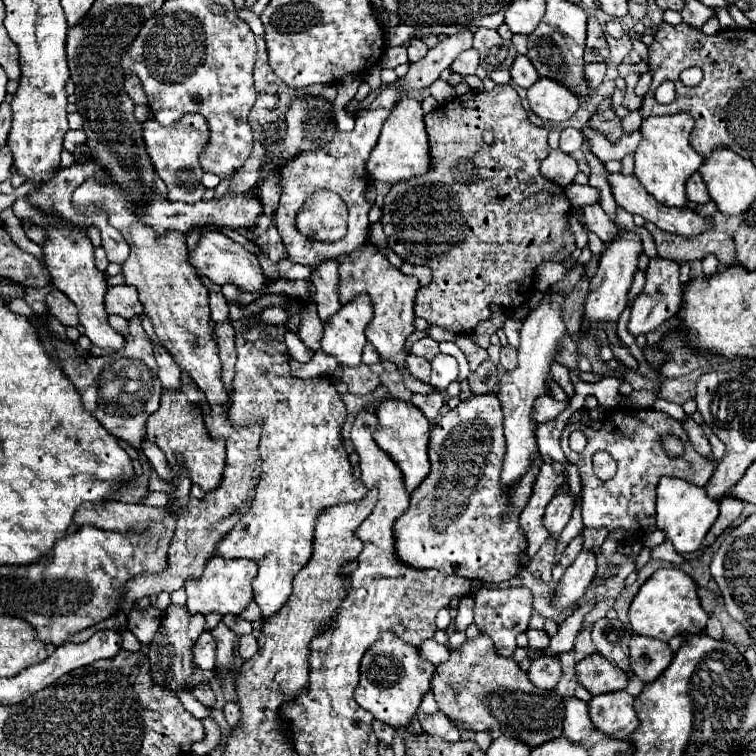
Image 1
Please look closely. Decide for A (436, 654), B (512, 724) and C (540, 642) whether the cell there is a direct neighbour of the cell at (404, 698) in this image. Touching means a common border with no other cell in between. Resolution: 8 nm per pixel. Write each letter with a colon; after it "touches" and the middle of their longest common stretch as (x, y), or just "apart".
A: touches (425, 659)
B: touches (432, 678)
C: apart

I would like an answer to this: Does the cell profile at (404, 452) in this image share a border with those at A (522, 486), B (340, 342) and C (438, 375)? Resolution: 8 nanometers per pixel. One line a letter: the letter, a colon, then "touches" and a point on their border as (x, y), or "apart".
A: touches (428, 461)
B: apart
C: apart

